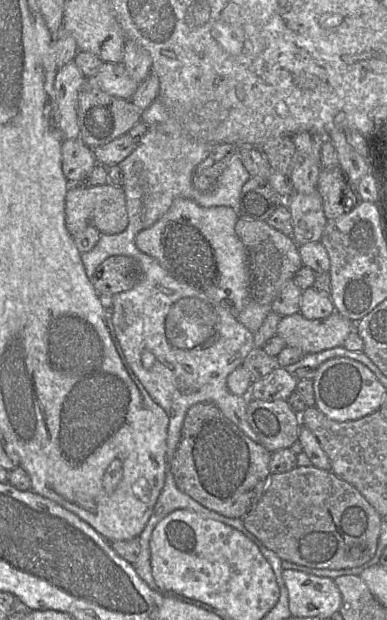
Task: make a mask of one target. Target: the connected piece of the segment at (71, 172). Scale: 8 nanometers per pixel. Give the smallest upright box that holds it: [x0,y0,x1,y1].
[62,139,96,181]

